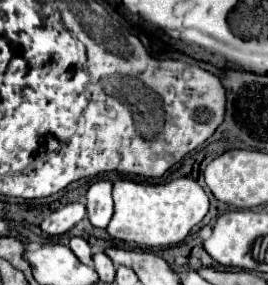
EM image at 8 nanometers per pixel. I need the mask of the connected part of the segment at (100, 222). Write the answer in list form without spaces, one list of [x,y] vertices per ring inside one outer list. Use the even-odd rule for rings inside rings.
[[[98,179],[90,185],[86,193],[88,219],[94,227],[106,227],[114,213],[112,205],[112,183],[108,179]]]

